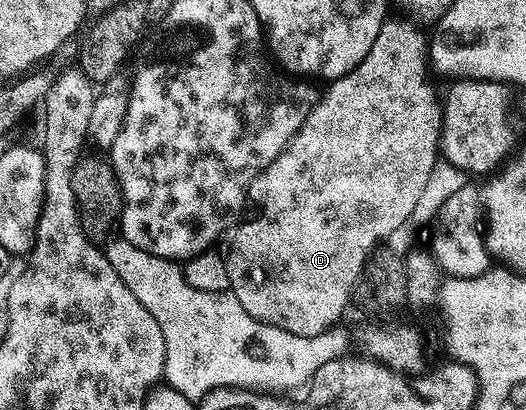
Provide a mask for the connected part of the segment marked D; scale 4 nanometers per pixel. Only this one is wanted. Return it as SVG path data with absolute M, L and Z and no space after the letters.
M386 20L378 32L378 40L374 40L374 48L346 76L335 79L328 90L328 95L321 97L306 124L292 138L291 144L284 149L283 154L263 170L259 177L252 182L251 189L248 190L248 197L253 203L264 202L260 206L260 218L252 218L241 221L239 225L231 231L230 239L232 243L228 246L228 254L224 258L226 271L229 272L229 291L236 297L238 304L246 308L254 320L265 322L271 326L282 328L286 332L294 332L294 336L318 336L322 332L333 329L336 322L344 314L348 302L353 301L356 282L360 279L360 274L364 270L364 264L368 260L368 255L376 249L378 243L387 238L394 228L405 225L416 214L414 204L418 201L418 196L422 193L422 188L426 185L426 180L433 171L440 149L440 131L444 128L444 111L438 101L438 94L428 87L428 74L430 75L430 63L428 61L428 47L426 38L415 30L417 27L411 23L392 22Z

